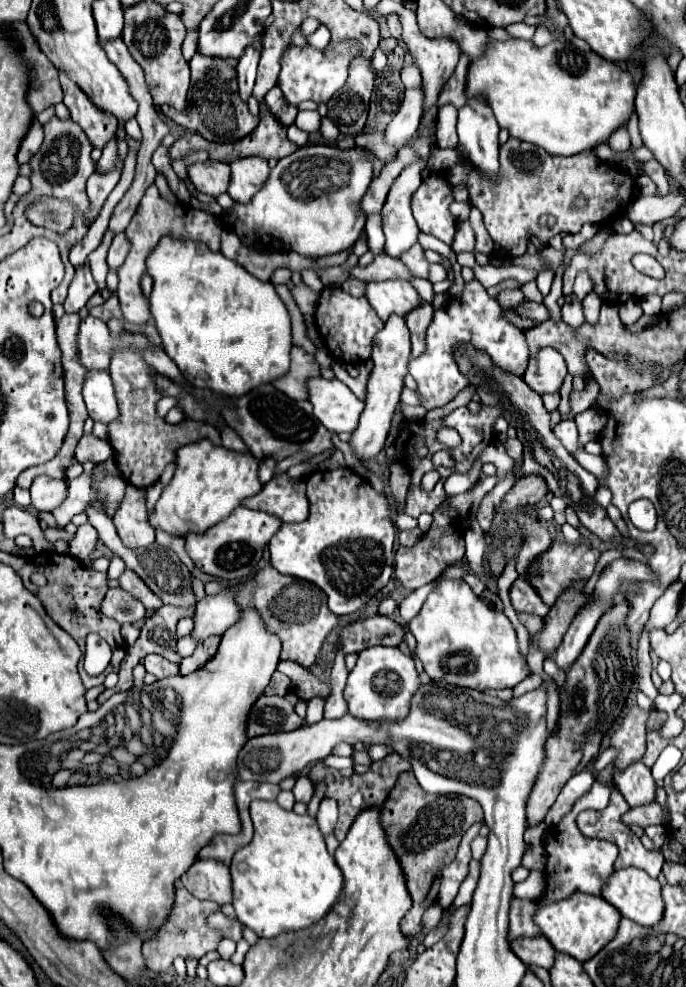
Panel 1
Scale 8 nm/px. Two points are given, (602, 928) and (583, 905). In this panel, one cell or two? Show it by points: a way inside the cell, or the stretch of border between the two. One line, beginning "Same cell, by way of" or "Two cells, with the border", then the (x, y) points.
Same cell, by way of (592, 918)

